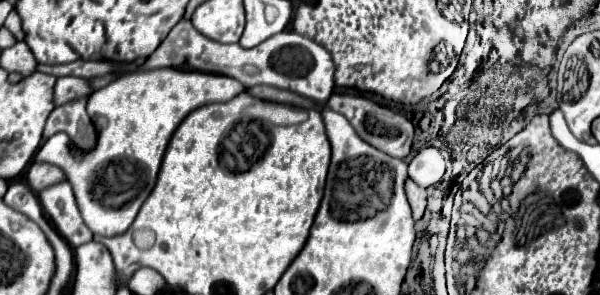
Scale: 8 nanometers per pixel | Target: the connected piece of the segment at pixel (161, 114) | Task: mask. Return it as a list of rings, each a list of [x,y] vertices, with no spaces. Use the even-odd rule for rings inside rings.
[[[126,64],[116,80],[88,98],[86,111],[98,132],[96,148],[78,152],[68,134],[54,134],[42,144],[36,160],[64,170],[74,188],[78,210],[94,236],[124,234],[156,184],[164,150],[178,124],[192,110],[210,102],[228,102],[242,90],[244,86],[230,76],[178,68],[142,70],[136,64]],[[96,184],[98,198],[94,196]]]

